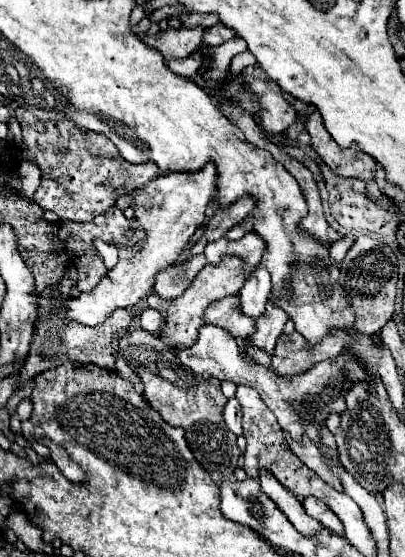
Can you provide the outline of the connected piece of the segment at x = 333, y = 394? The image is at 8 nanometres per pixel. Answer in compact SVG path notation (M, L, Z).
M202 325L196 343L190 349L174 349L174 353L178 355L178 359L184 365L190 365L190 369L194 369L196 373L202 373L204 377L216 377L220 381L226 379L236 385L250 385L252 389L256 389L260 393L260 397L264 399L264 403L268 405L268 409L276 415L280 427L284 431L288 431L294 439L302 439L302 435L304 435L302 425L298 425L298 415L306 413L306 417L310 417L310 421L320 425L322 421L326 421L330 411L342 413L346 409L344 395L346 395L346 389L350 389L350 385L340 385L340 369L348 381L358 381L358 379L366 377L366 369L360 363L360 359L354 353L344 349L338 357L320 361L312 369L308 369L306 373L302 373L298 377L292 377L290 381L282 379L276 373L272 373L270 369L266 369L264 365L254 363L248 355L244 355L240 351L238 341L230 333L226 333L224 329L214 327L214 325Z

